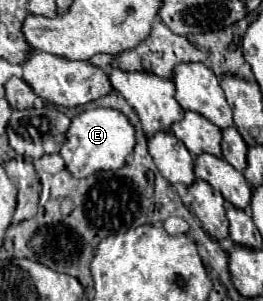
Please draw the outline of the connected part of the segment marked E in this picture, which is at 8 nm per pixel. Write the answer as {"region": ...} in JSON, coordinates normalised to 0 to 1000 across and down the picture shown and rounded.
{"region":[[[338,362],[300,375],[255,435],[255,468],[232,488],[232,522],[255,561],[293,588],[331,588],[369,568],[445,568],[483,542],[483,522],[513,495],[513,422],[490,395],[437,362]]]}

